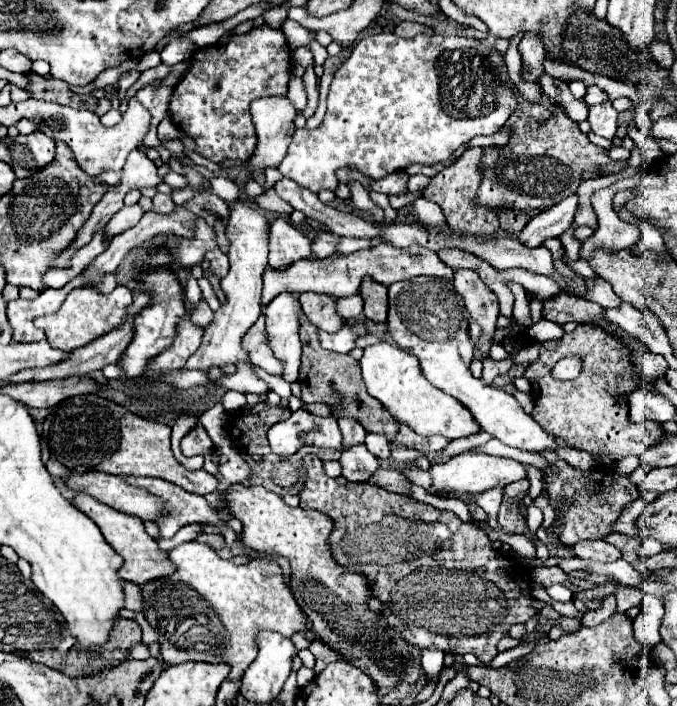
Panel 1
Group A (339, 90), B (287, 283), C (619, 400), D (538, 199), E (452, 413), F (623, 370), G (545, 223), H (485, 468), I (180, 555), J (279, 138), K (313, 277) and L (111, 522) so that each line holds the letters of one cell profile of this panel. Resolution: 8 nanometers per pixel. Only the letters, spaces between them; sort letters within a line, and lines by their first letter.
A
B K
C F
D
E
G
H
I
J
L

